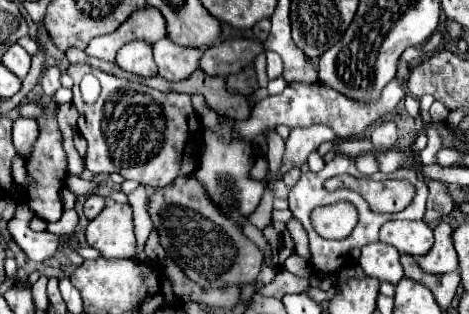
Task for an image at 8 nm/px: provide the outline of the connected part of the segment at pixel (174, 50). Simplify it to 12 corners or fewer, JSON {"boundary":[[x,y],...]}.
{"boundary":[[162,38],[154,44],[158,74],[170,82],[190,78],[202,50]]}

